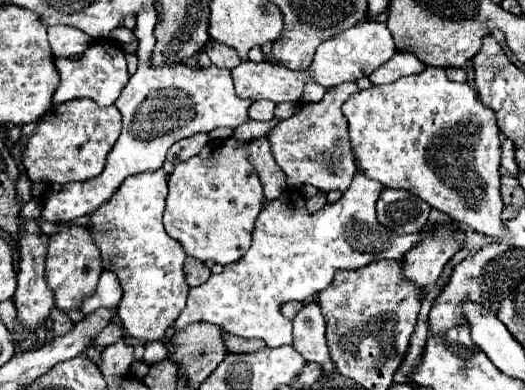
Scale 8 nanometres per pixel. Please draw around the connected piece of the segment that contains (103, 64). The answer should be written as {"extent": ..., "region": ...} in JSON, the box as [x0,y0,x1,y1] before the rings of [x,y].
{"extent":[52,39,128,107],"region":[[[106,39],[94,41],[88,51],[82,57],[76,59],[56,59],[56,69],[60,73],[60,85],[52,97],[54,103],[64,103],[72,99],[88,97],[96,101],[100,107],[114,105],[118,95],[122,93],[122,87],[128,83],[128,71],[126,71],[126,57],[116,43],[108,43]]]}

